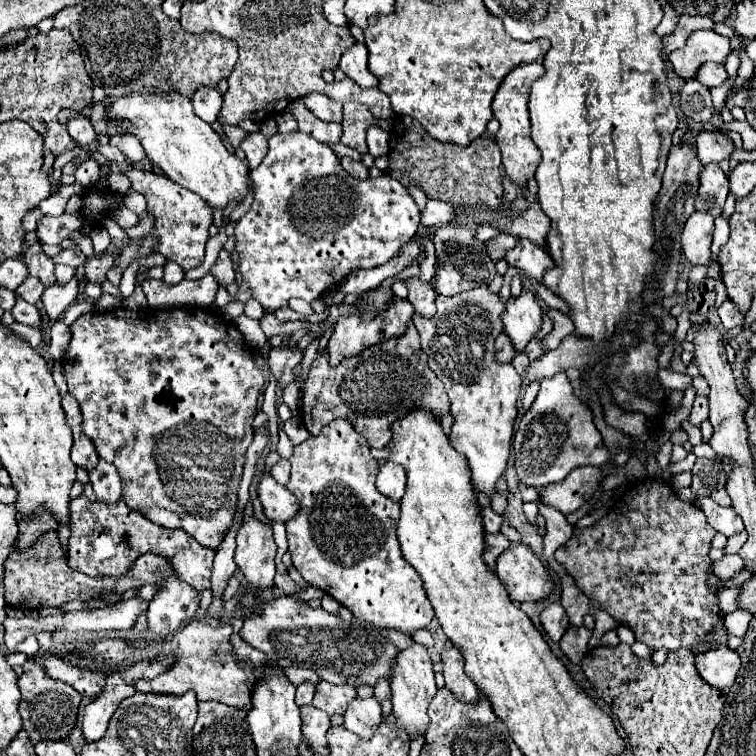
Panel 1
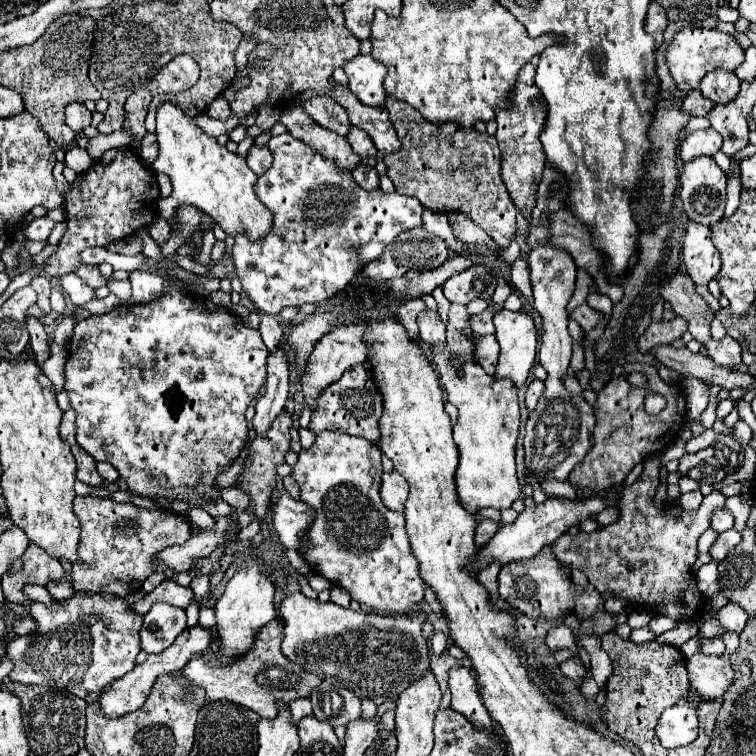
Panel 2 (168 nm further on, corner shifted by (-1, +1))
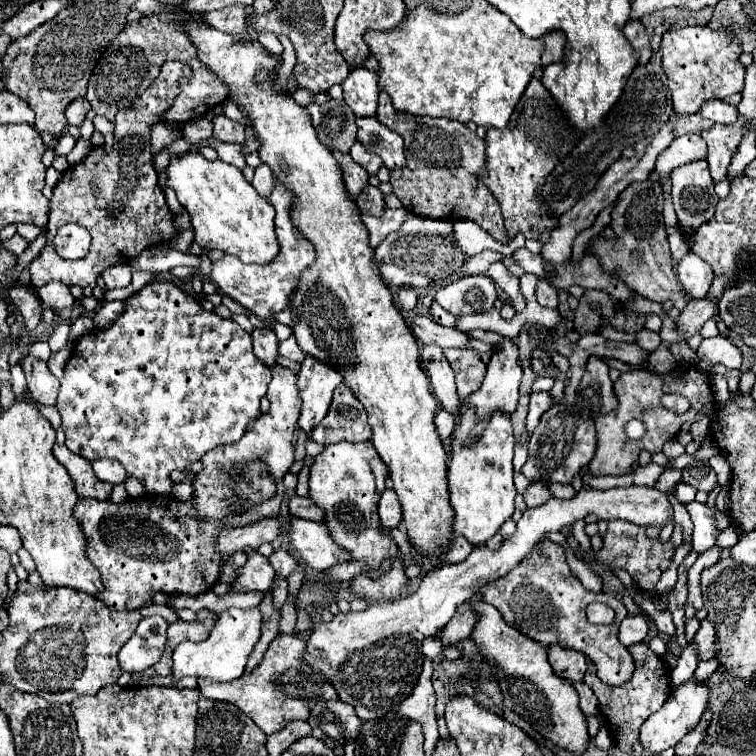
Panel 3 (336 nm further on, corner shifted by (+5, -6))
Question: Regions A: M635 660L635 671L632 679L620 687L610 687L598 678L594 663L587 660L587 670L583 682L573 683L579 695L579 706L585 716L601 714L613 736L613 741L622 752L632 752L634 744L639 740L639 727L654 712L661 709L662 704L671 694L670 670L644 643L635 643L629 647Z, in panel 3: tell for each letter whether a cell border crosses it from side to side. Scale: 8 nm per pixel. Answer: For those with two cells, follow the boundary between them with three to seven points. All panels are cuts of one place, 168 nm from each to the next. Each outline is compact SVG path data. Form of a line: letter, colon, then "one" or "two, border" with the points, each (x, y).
A: two, border (582, 682), (593, 692), (599, 713)

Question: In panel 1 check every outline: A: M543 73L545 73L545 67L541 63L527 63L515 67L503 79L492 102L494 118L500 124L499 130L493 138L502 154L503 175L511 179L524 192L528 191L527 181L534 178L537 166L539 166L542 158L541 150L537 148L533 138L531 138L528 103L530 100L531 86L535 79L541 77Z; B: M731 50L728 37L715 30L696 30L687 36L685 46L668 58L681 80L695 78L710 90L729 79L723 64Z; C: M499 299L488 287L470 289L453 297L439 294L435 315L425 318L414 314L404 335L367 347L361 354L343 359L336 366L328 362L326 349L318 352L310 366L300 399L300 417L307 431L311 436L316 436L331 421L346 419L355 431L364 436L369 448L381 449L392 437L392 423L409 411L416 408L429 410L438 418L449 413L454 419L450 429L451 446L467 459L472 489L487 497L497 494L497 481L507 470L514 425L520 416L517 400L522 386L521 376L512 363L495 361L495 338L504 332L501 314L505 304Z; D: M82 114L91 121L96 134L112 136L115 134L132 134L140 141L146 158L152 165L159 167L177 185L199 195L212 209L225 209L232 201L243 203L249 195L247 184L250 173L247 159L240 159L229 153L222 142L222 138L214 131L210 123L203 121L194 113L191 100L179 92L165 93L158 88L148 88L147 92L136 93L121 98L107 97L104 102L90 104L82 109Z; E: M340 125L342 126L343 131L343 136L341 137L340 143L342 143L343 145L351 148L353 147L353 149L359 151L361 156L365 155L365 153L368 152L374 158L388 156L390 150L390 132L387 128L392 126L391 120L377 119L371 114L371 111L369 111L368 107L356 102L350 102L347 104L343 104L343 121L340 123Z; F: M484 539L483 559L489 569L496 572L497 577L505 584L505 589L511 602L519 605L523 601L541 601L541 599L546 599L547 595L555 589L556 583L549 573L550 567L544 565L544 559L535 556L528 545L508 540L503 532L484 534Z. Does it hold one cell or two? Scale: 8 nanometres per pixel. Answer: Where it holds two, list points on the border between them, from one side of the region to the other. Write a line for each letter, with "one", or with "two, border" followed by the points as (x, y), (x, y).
A: one
B: two, border (722, 64), (707, 61), (696, 71), (695, 77)
C: two, border (412, 323), (417, 331), (420, 349), (427, 357), (428, 366), (444, 387), (449, 412)
D: one
E: two, border (387, 127), (376, 123), (372, 124), (365, 131), (365, 142), (368, 151)
F: two, border (513, 542), (496, 559), (496, 571)

